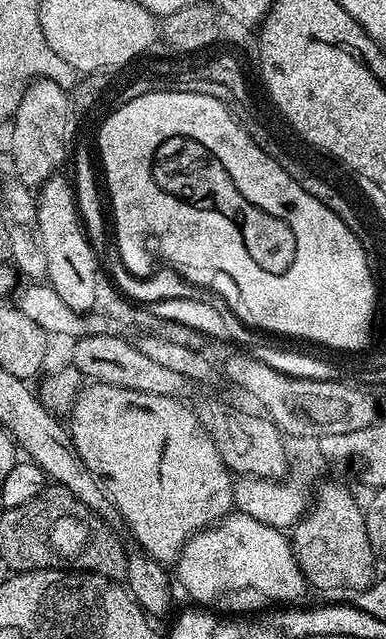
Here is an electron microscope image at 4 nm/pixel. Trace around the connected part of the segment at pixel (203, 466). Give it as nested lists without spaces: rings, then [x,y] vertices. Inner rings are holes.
[[[92,382],[90,385],[84,386],[78,397],[75,398],[75,406],[70,410],[69,418],[71,418],[72,423],[70,423],[69,427],[71,440],[81,457],[81,461],[85,461],[85,465],[89,465],[91,472],[99,478],[99,482],[106,489],[108,497],[113,501],[115,508],[118,509],[120,520],[124,524],[127,522],[132,537],[139,542],[136,544],[146,555],[152,555],[158,563],[164,565],[174,564],[175,560],[179,558],[179,553],[184,544],[192,536],[232,514],[235,507],[235,483],[233,482],[232,472],[228,471],[225,461],[221,461],[221,453],[217,453],[217,445],[213,445],[207,430],[199,424],[198,414],[192,408],[190,411],[183,404],[183,401],[170,399],[164,395],[154,395],[153,393],[137,393],[133,389],[125,389],[117,385]]]

